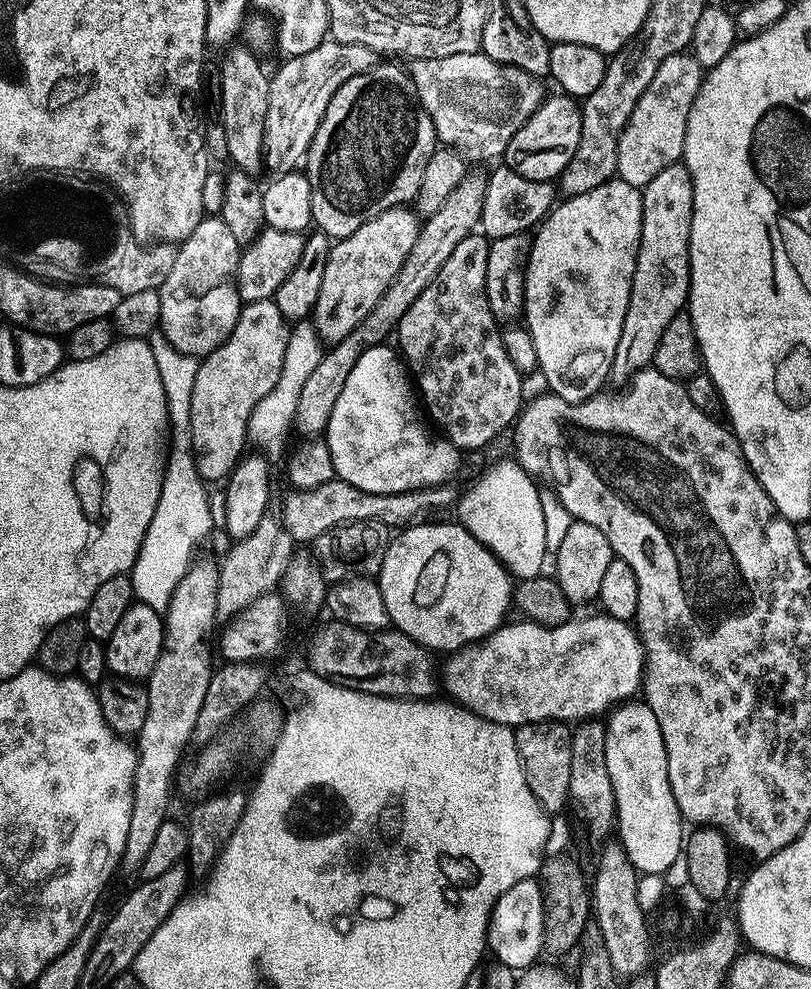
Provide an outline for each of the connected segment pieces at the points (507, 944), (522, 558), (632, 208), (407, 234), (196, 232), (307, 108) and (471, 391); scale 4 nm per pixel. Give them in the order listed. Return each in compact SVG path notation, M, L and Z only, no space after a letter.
M529 878L510 886L492 907L488 919L487 951L494 955L495 963L517 970L527 970L537 963L544 952L544 903L539 883Z
M500 460L496 464L492 465L488 472L472 487L469 488L468 492L461 498L458 504L458 516L456 516L457 521L463 525L472 537L480 541L483 546L485 546L496 559L501 566L508 571L511 577L518 580L530 580L536 576L541 575L543 571L542 566L544 564L544 558L547 559L548 553L545 548L546 544L546 531L544 527L544 514L542 512L542 505L540 504L539 496L539 485L534 484L531 476L514 460Z
M613 178L608 180L602 186L594 186L594 190L586 190L586 194L578 194L577 196L570 196L561 199L559 203L553 207L552 211L540 221L538 227L535 229L532 236L532 249L528 255L528 265L524 268L524 314L522 317L523 323L526 325L528 332L534 338L534 350L538 350L538 362L540 363L538 372L539 375L544 375L544 380L549 384L551 395L560 396L566 402L571 404L581 404L584 400L590 400L593 396L597 395L601 391L600 388L609 379L612 363L614 362L614 354L616 353L616 347L618 346L618 338L622 334L622 322L626 318L626 306L630 302L630 286L632 285L632 279L634 278L634 266L636 265L636 259L638 258L638 246L640 245L640 235L642 234L642 192L641 189L630 186L630 182L619 178Z
M401 206L378 214L358 226L354 234L333 243L322 276L318 301L310 317L321 345L331 346L342 342L342 338L346 338L346 334L350 334L350 330L354 330L354 326L358 326L358 322L362 322L362 318L374 310L394 274L402 270L402 262L406 262L406 254L410 254L410 246L414 246L419 232L415 211Z
M208 214L194 226L185 240L179 241L174 267L166 274L166 282L159 288L162 310L160 328L165 338L183 355L207 358L234 330L240 317L242 301L240 287L236 285L236 271L240 265L242 247L219 215Z
M328 38L315 46L314 50L301 56L285 59L280 70L271 75L268 81L268 114L266 118L266 148L276 161L273 173L297 171L296 164L305 159L308 147L316 133L316 127L322 122L330 98L350 78L375 69L378 54L361 44L343 44Z
M473 234L462 238L454 246L454 254L446 258L442 270L438 270L435 280L402 314L398 325L400 336L399 351L414 377L419 395L428 403L428 412L440 423L445 437L457 448L480 448L488 444L503 428L513 427L514 421L522 411L520 404L520 380L522 374L510 362L504 349L504 338L498 321L490 310L486 298L486 258L490 241L483 234Z

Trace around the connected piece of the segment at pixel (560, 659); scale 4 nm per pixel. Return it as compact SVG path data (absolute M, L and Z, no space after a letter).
M597 614L597 616L588 616L585 620L569 619L566 624L559 624L553 628L544 628L541 624L531 622L519 622L520 624L505 623L503 626L491 632L482 640L475 644L468 645L467 648L461 648L459 652L453 652L447 657L444 664L444 688L449 697L455 703L461 704L463 708L468 708L472 712L477 712L482 718L493 720L499 724L509 726L519 726L535 721L563 721L578 722L584 717L594 718L600 713L607 713L619 700L633 697L634 692L639 693L642 688L642 677L644 675L644 649L640 646L640 637L636 635L636 629L627 620L615 620L613 616Z

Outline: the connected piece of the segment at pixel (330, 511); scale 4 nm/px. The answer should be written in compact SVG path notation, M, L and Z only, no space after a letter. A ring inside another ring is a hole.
M333 478L322 486L313 488L297 488L289 491L284 500L284 509L279 519L292 536L293 541L308 540L314 542L331 528L339 524L350 524L354 520L377 520L389 529L399 529L413 523L415 512L424 512L427 508L436 508L444 500L443 487L422 488L415 492L395 492L394 494L374 494L373 492L359 492L352 484ZM400 524L400 525L399 525ZM392 527L392 528L391 528Z

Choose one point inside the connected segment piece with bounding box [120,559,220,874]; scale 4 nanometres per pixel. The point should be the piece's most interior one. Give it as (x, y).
(177, 685)

